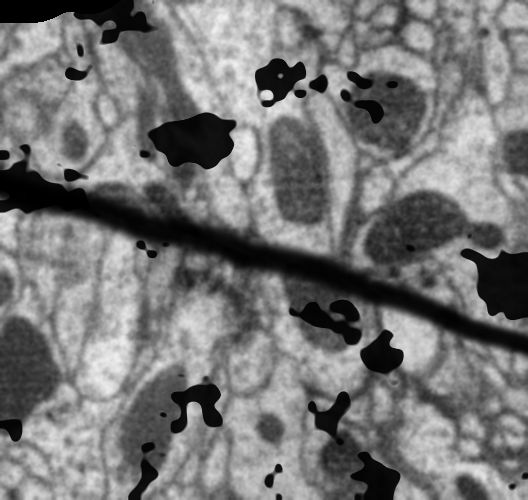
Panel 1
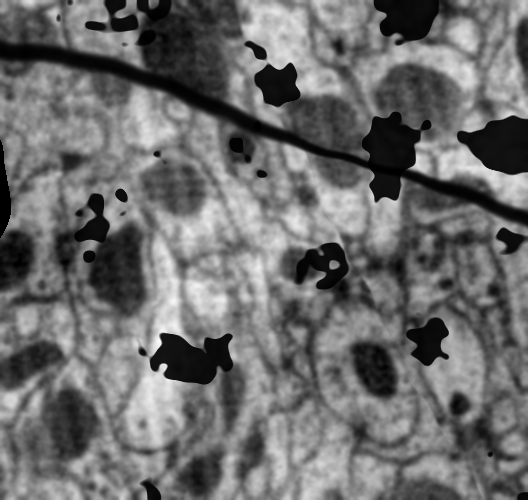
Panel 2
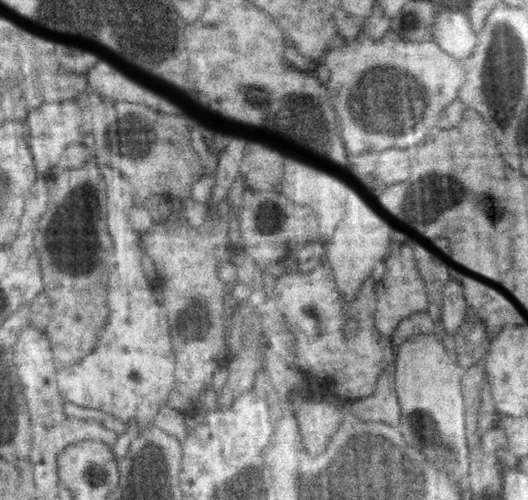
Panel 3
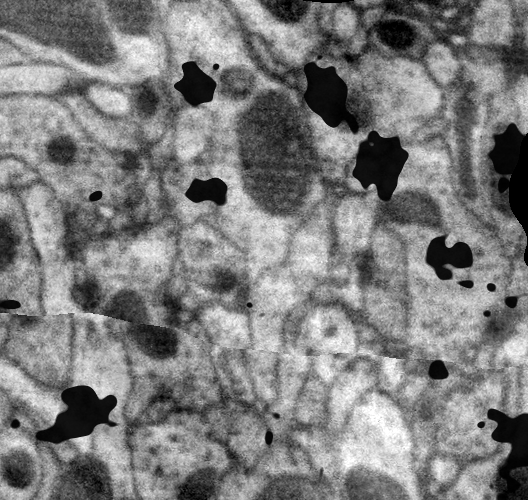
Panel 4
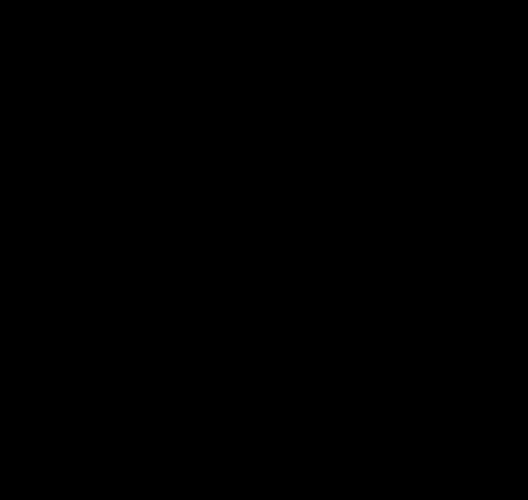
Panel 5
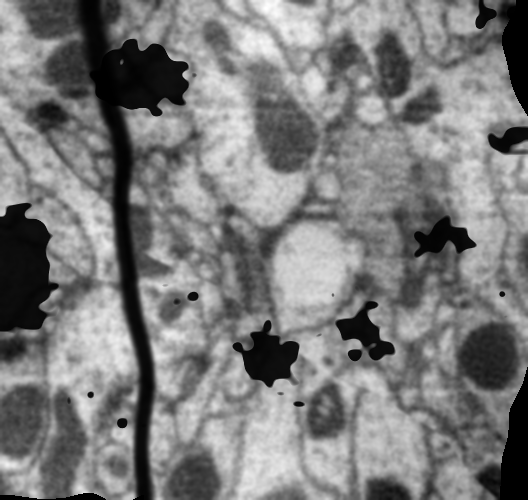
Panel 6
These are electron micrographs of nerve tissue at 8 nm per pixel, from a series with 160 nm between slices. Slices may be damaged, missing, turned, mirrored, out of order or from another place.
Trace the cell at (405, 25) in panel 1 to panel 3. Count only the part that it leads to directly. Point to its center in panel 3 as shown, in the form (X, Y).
(454, 32)

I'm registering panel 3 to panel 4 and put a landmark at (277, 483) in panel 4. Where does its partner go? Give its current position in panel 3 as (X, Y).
(342, 450)

